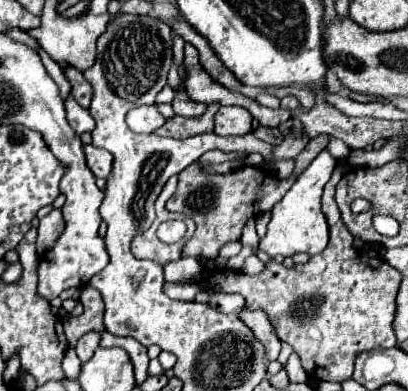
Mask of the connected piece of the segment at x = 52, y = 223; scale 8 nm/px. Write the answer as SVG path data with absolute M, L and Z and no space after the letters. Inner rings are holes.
M52 210L48 216L44 216L40 220L38 226L38 238L36 238L36 252L40 256L46 254L46 250L50 250L54 246L54 242L58 240L58 236L64 230L64 218L60 210Z

